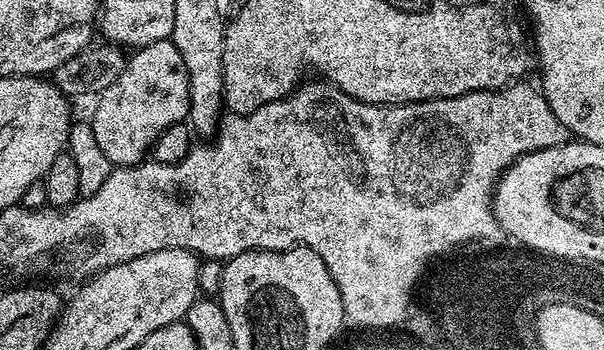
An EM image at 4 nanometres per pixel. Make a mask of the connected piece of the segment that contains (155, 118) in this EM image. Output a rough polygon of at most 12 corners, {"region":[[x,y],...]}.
{"region":[[171,40],[137,50],[89,122],[111,166],[140,165],[187,120]]}

